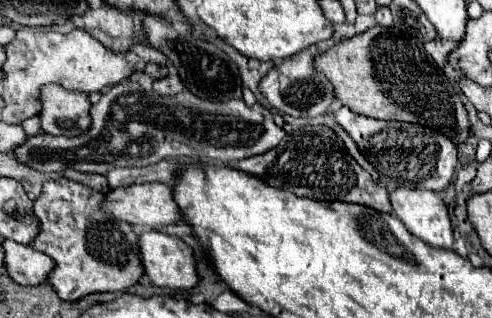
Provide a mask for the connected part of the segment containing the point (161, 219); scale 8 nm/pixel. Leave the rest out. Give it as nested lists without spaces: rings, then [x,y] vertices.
[[[148,182],[148,184],[134,184],[134,186],[126,186],[126,188],[116,188],[108,194],[104,210],[118,216],[120,220],[126,220],[132,226],[146,226],[150,230],[158,230],[162,226],[170,226],[170,224],[176,224],[178,220],[182,220],[180,208],[174,202],[172,186],[162,184],[162,182]]]

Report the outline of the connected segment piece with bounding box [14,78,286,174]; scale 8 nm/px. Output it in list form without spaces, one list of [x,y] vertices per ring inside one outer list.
[[[124,80],[122,84],[112,86],[98,104],[92,106],[92,128],[86,136],[78,138],[66,138],[66,136],[30,136],[26,144],[18,146],[14,150],[14,156],[30,166],[38,168],[42,172],[62,172],[64,168],[74,168],[78,172],[88,172],[88,174],[106,174],[114,168],[122,166],[150,166],[156,164],[164,158],[196,158],[200,162],[234,162],[242,158],[250,158],[262,152],[268,152],[274,148],[286,132],[274,124],[272,112],[264,108],[262,104],[254,104],[248,108],[244,100],[228,100],[228,102],[210,102],[194,96],[192,92],[184,90],[176,96],[158,96],[154,92],[142,90],[142,86],[132,80]]]

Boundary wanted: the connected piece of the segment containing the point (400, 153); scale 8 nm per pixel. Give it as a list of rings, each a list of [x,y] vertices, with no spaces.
[[[346,106],[338,108],[332,114],[336,122],[352,136],[366,160],[376,168],[376,172],[380,174],[380,182],[386,186],[388,192],[396,188],[426,188],[440,192],[452,182],[458,164],[458,152],[452,140],[448,140],[440,132],[420,124],[366,118]]]

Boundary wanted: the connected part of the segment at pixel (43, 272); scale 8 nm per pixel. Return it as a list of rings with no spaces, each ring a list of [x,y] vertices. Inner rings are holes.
[[[4,240],[4,264],[8,274],[22,286],[38,286],[48,282],[54,270],[54,260],[32,246],[22,246],[14,240]]]

